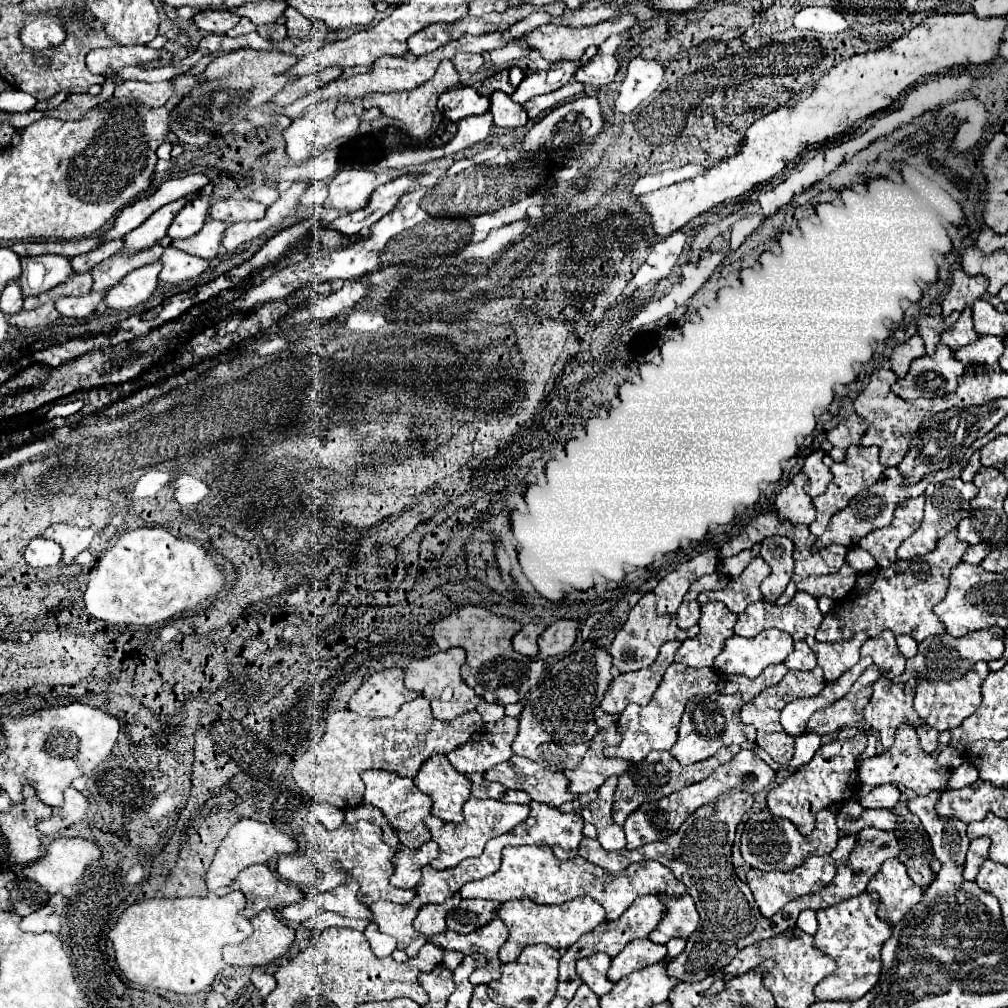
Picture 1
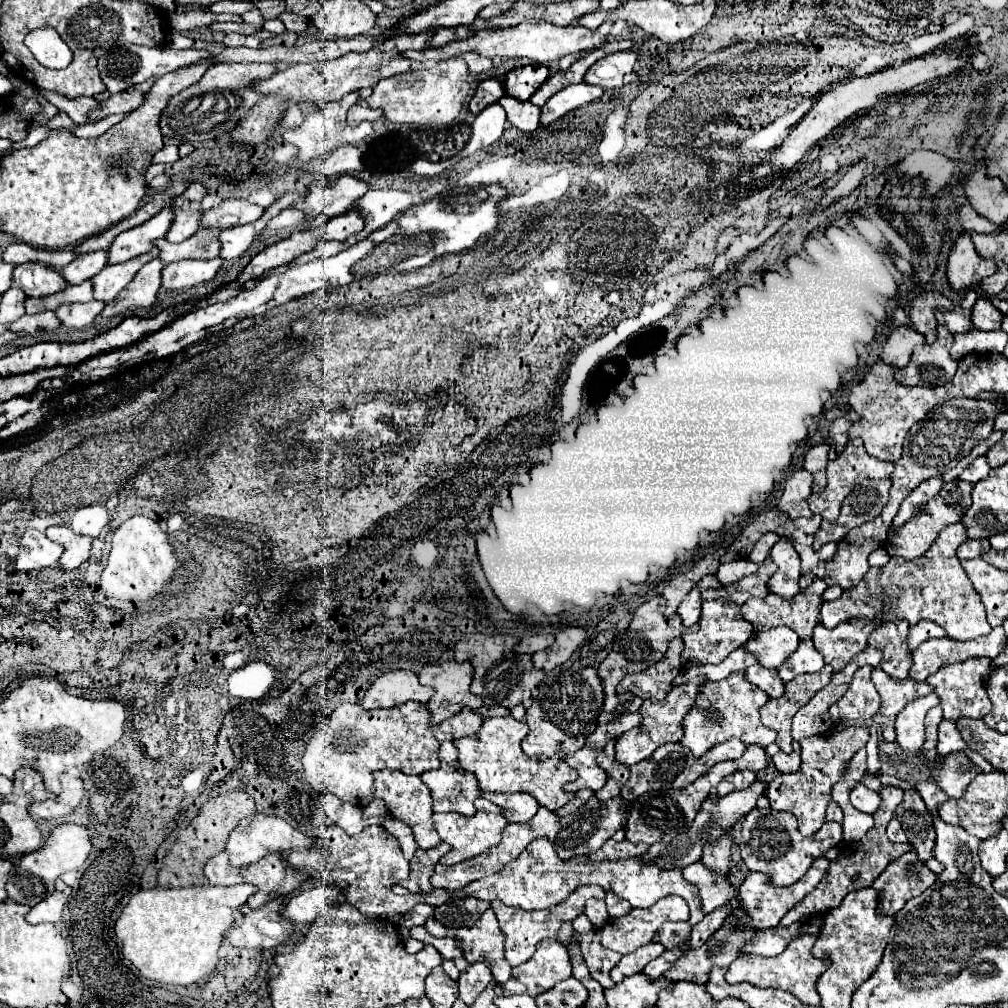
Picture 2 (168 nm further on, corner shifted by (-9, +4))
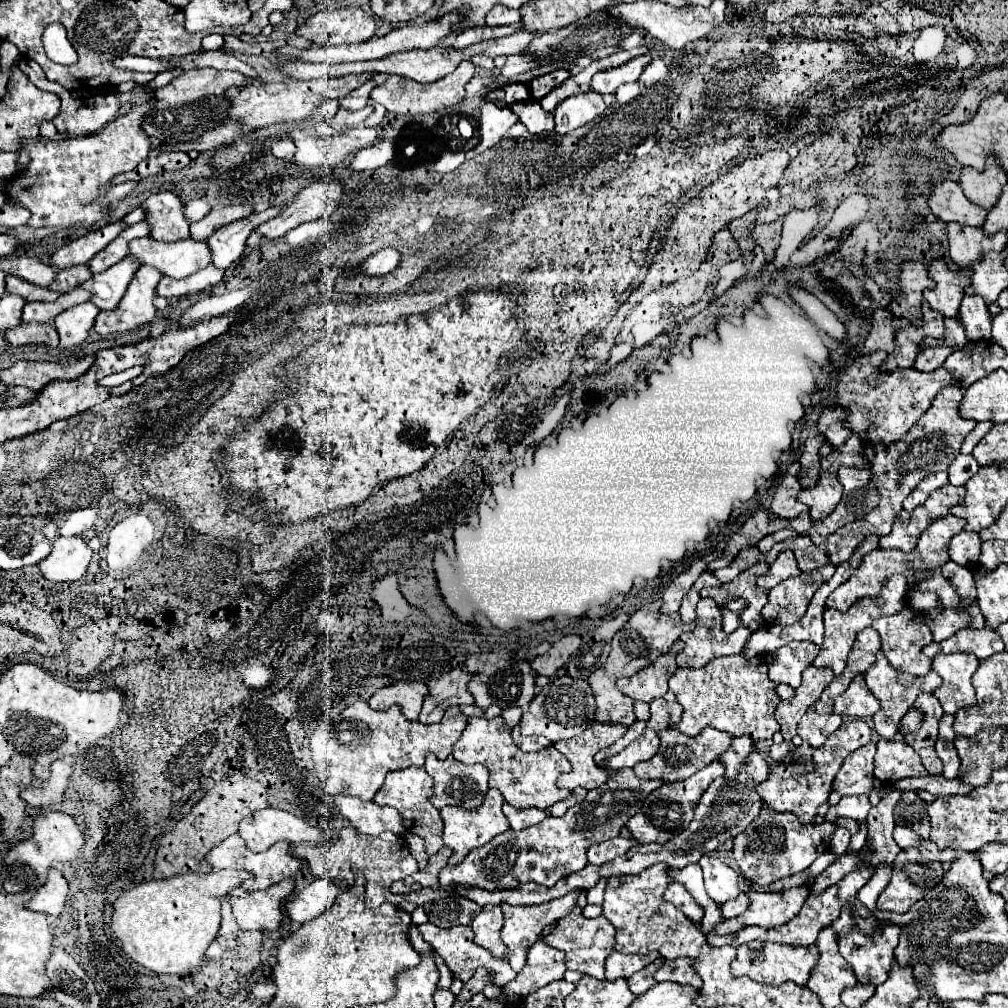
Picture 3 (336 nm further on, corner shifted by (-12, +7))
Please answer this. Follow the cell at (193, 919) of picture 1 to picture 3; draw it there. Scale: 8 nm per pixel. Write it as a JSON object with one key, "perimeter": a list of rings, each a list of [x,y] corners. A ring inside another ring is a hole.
{"perimeter":[[[230,868],[142,882],[114,902],[112,934],[136,964],[156,974],[192,974],[204,964],[204,952],[218,934],[222,896],[228,896],[232,888],[238,888],[248,878],[248,872]]]}

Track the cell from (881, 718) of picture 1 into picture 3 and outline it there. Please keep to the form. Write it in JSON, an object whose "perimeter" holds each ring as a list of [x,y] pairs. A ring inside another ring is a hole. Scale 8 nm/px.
{"perimeter":[[[876,654],[876,662],[874,666],[864,674],[864,680],[870,688],[870,692],[878,698],[880,702],[880,710],[872,716],[874,720],[874,728],[876,732],[886,738],[886,740],[892,740],[896,736],[896,728],[898,728],[898,722],[900,722],[900,716],[904,716],[904,712],[916,702],[916,698],[924,692],[934,692],[942,680],[940,676],[936,676],[936,672],[932,670],[928,676],[904,676],[904,672],[896,672],[892,670],[892,666],[888,664],[886,656],[882,654]]]}

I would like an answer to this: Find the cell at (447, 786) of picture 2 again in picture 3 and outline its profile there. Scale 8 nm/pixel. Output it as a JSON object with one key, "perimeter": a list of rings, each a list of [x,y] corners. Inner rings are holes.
{"perimeter":[[[428,754],[426,772],[434,778],[434,796],[430,802],[438,810],[444,806],[476,810],[488,790],[488,768],[482,764],[462,764],[454,756],[438,760]]]}

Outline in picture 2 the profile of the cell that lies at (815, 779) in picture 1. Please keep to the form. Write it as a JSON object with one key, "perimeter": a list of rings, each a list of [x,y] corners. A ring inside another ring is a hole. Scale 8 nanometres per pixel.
{"perimeter":[[[847,727],[835,731],[827,737],[805,737],[801,745],[801,769],[789,775],[777,775],[765,789],[771,809],[789,811],[799,821],[799,831],[805,837],[811,837],[825,823],[825,809],[831,801],[831,787],[843,777],[847,761],[869,741],[869,729],[865,727]]]}

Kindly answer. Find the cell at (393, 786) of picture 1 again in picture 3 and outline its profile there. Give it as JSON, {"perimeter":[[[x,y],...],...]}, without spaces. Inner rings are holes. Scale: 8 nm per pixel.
{"perimeter":[[[406,768],[406,770],[396,770],[396,772],[388,772],[382,788],[376,792],[374,802],[378,806],[392,806],[400,812],[404,826],[422,836],[426,842],[426,852],[428,854],[436,854],[444,844],[442,844],[442,818],[440,812],[430,804],[430,796],[434,792],[434,782],[428,776],[428,772],[424,768]]]}

